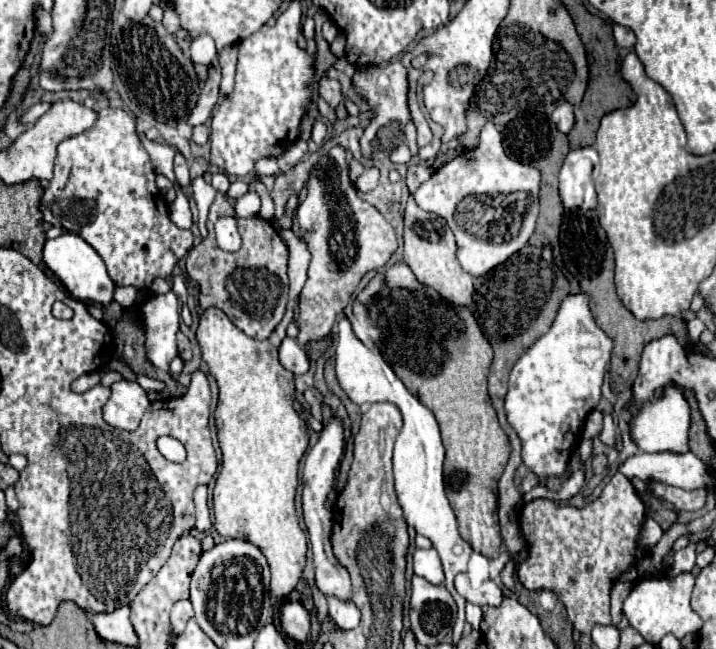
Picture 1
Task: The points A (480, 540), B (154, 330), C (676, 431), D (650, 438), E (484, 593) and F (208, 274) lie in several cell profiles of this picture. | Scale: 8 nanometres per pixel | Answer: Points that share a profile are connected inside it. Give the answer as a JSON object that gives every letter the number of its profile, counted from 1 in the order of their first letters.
{"A":1,"B":2,"C":3,"D":3,"E":4,"F":5}

